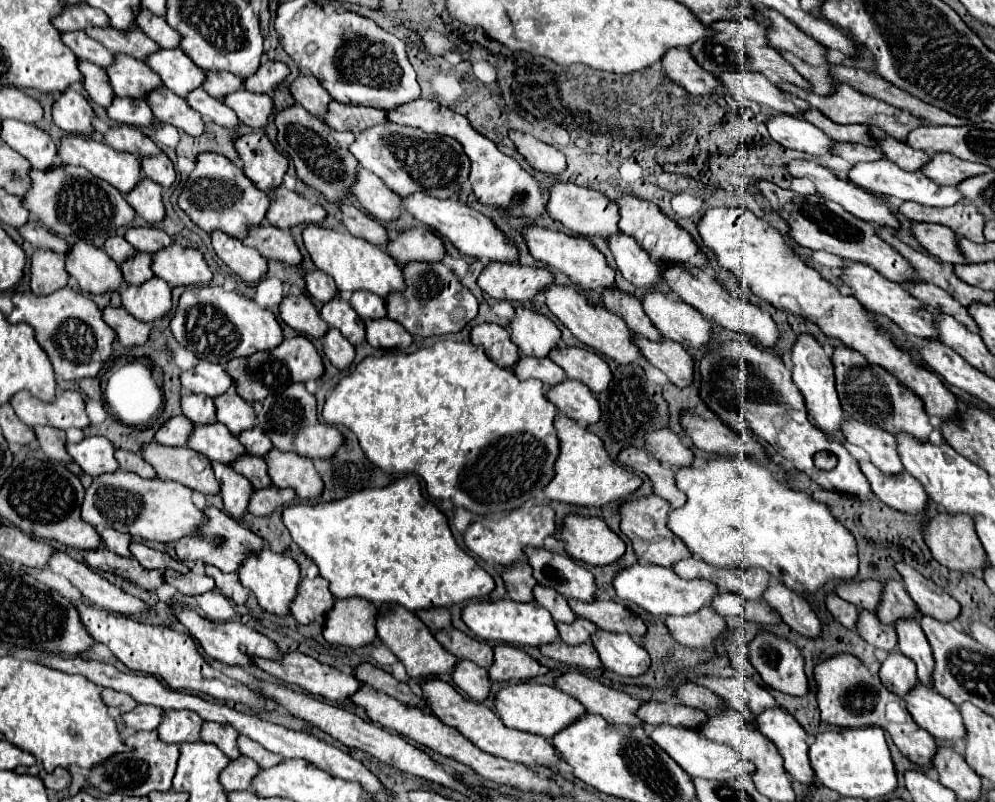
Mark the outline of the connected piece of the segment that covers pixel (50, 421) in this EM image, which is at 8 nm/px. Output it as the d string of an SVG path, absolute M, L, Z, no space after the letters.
M67 389L63 393L57 393L51 403L39 401L27 391L19 391L11 397L9 403L19 415L19 419L25 421L29 427L49 425L57 429L69 429L69 427L83 429L89 425L83 397L77 391Z

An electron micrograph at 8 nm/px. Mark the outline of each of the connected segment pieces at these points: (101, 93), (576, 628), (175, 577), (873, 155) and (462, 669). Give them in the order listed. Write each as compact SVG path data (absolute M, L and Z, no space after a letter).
M79 61L79 71L83 75L83 87L87 91L87 95L101 107L107 107L113 101L113 93L111 93L111 85L107 81L107 73L105 69L93 65L91 61Z
M577 617L573 623L557 623L557 631L559 631L559 637L569 643L569 645L579 645L579 643L587 643L591 641L591 633L595 633L597 625L583 619L583 617Z
M165 569L163 571L163 581L173 585L177 591L181 591L183 595L201 595L201 593L207 593L215 587L213 579L207 577L207 575L195 575L193 571L189 571L187 575L181 575L177 571L171 571L171 569Z
M837 143L835 153L853 165L861 161L877 161L885 157L879 147L865 147L865 145L851 145L851 143Z
M459 659L455 663L453 681L461 691L465 691L475 701L483 701L489 695L491 681L489 681L487 669L479 667L479 665L475 665L475 663L467 661L467 659Z

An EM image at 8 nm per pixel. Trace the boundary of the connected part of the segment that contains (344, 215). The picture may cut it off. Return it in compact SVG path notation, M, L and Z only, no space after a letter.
M341 203L341 223L347 227L347 231L355 237L361 237L369 243L375 243L379 247L383 247L387 243L387 231L365 211L361 211L359 207L351 205L351 203Z

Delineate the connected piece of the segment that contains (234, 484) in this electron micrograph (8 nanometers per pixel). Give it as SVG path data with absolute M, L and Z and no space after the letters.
M211 463L213 465L213 471L215 471L215 477L219 481L219 487L221 487L221 499L225 503L225 511L235 517L235 519L241 519L247 511L247 505L249 505L249 497L251 497L251 483L235 473L229 465L221 465L221 463Z

